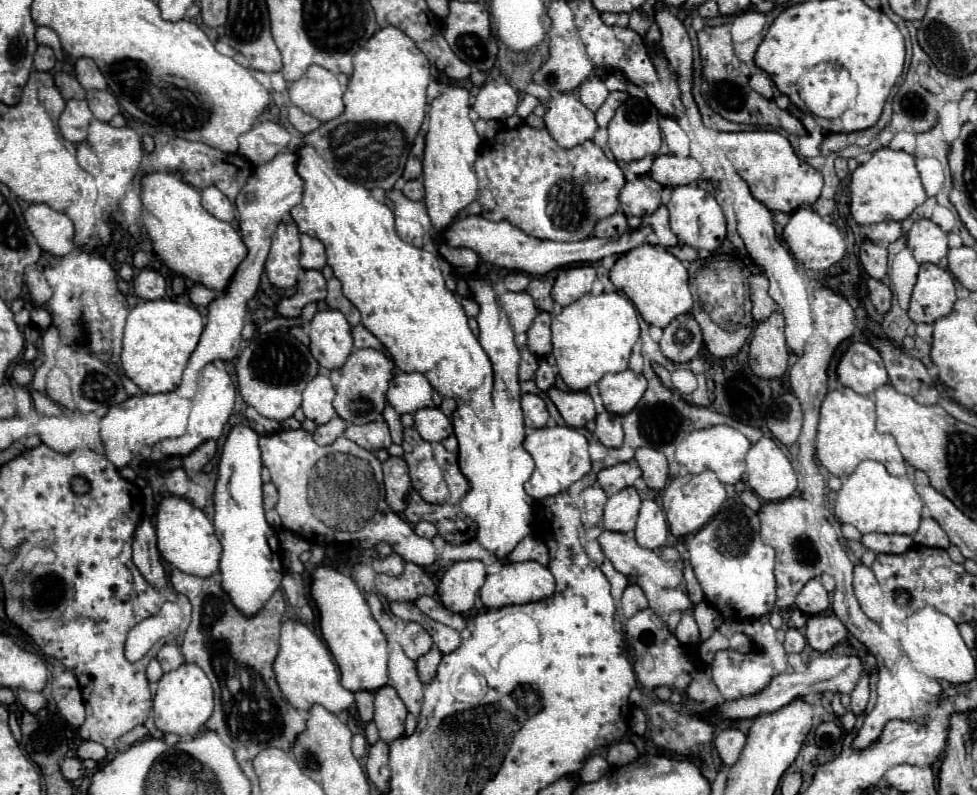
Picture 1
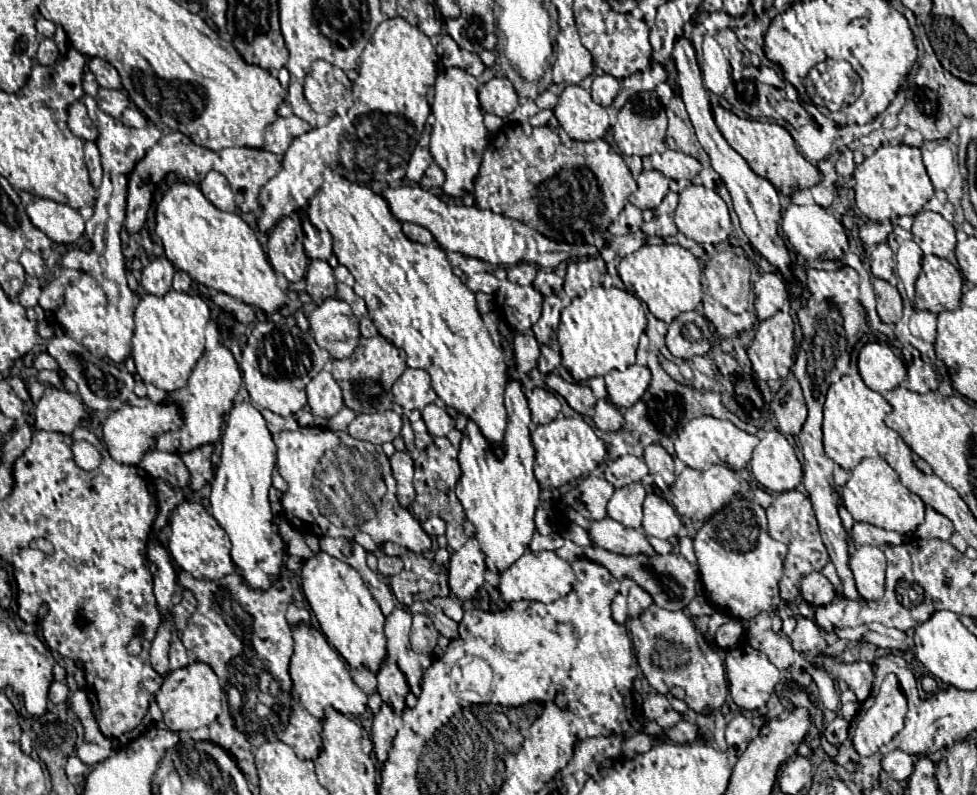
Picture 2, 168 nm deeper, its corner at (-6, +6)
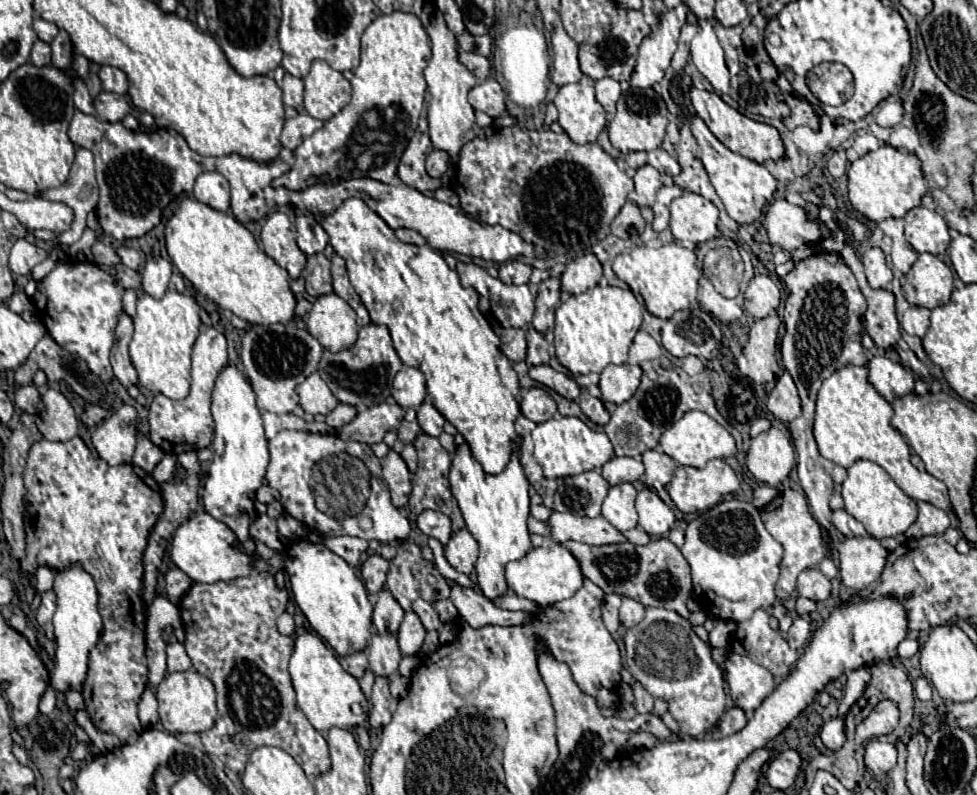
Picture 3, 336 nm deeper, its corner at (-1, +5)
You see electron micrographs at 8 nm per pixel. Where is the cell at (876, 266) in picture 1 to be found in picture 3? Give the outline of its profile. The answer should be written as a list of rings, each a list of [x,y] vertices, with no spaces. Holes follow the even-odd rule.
[[[869,248],[861,256],[861,262],[865,266],[865,276],[871,288],[889,288],[887,284],[893,280],[893,272],[885,264],[885,254],[881,248]]]

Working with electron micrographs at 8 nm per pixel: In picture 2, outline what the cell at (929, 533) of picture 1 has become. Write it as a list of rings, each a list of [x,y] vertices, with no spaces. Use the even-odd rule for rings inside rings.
[[[926,507],[926,517],[924,517],[922,525],[916,529],[916,535],[926,537],[926,539],[944,539],[944,541],[948,541],[950,535],[952,535],[952,525],[944,515],[940,515],[934,509]]]

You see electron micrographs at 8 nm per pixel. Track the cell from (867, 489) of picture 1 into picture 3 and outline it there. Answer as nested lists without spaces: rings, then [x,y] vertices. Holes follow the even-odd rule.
[[[857,460],[849,470],[847,480],[843,482],[841,496],[845,500],[845,510],[857,518],[865,526],[865,530],[881,540],[887,536],[899,536],[905,534],[905,530],[915,522],[917,518],[917,504],[913,498],[909,498],[893,480],[891,476],[875,462],[869,460]]]

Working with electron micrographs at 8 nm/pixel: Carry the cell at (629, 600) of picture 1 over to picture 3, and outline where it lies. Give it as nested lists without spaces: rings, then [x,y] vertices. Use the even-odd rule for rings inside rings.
[[[623,598],[623,604],[619,608],[619,620],[625,628],[637,626],[637,622],[641,622],[643,616],[645,616],[645,606],[641,602],[631,600],[631,598]]]

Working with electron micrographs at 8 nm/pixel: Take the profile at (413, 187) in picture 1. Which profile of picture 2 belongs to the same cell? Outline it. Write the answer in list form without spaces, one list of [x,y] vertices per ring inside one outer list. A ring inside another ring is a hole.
[[[432,163],[432,165],[426,169],[420,185],[426,187],[426,189],[430,189],[430,187],[438,187],[438,185],[442,185],[442,183],[444,183],[444,173],[442,173],[442,169],[440,169],[436,163]]]

